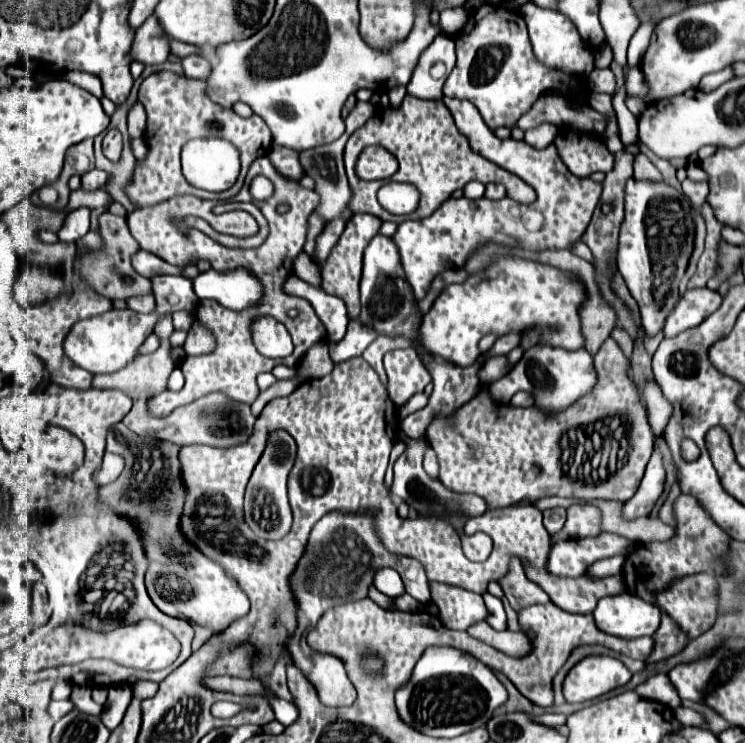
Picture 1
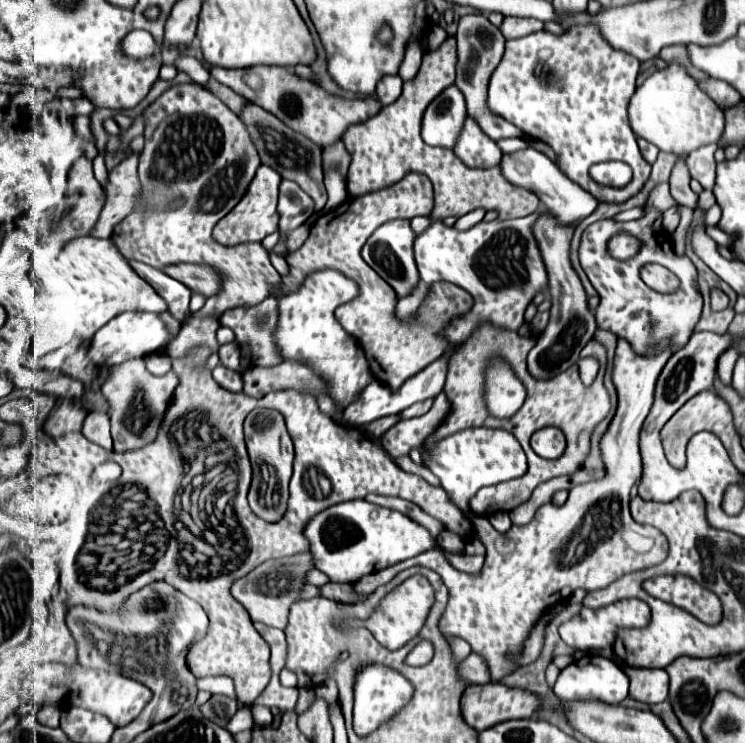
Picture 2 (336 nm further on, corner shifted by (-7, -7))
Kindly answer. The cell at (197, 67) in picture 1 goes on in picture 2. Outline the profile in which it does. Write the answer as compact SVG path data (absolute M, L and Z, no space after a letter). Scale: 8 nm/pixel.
M255 65L247 69L225 69L225 67L211 67L211 77L219 83L231 87L235 93L243 95L247 101L271 111L283 123L291 125L295 131L309 135L311 141L319 143L321 147L331 145L337 141L349 125L363 123L369 117L381 111L381 103L377 99L341 99L325 93L315 83L293 75L289 69L275 67L275 65Z

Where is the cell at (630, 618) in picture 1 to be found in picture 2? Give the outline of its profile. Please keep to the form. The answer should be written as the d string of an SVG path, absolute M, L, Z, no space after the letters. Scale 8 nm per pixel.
M623 599L623 601L617 601L617 603L611 603L603 609L583 607L577 617L573 617L571 621L567 621L559 627L559 633L561 633L561 637L567 645L581 649L581 651L589 651L589 649L603 649L605 645L611 647L619 629L641 629L641 627L647 627L649 621L651 621L651 609L645 601Z

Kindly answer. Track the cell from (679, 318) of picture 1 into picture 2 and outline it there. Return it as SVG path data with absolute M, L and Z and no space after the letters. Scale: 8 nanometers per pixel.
M711 289L711 309L713 311L723 311L729 305L729 297L721 289Z

